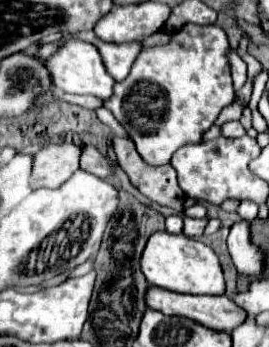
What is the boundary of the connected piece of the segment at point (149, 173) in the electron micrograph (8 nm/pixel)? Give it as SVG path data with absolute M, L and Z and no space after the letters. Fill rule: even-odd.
M114 137L114 153L118 157L118 165L130 177L130 183L144 193L148 199L156 201L158 205L172 207L176 211L184 211L184 191L176 181L176 171L172 165L150 167L138 155L134 143L130 139Z

